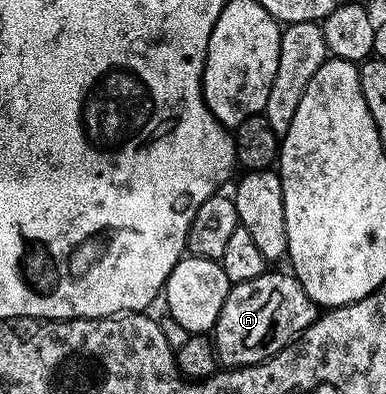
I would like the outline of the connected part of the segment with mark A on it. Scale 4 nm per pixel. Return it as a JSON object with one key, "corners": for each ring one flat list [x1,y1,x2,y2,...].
{"corners":[[269,270,254,281,233,283,222,313,210,332,216,358,225,368,249,367,272,359,283,347,293,343,315,321,316,303,302,289,295,275]]}

